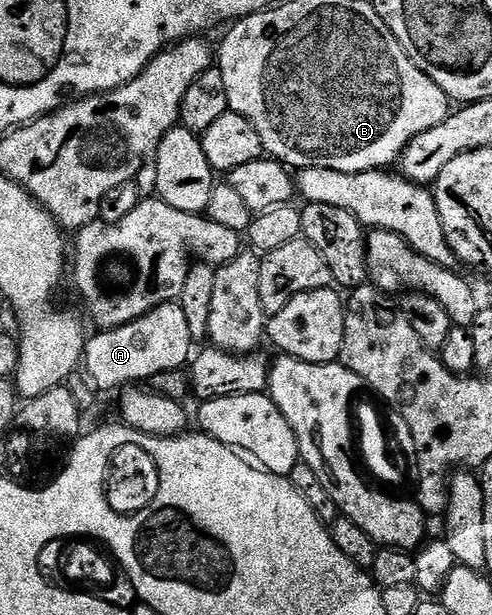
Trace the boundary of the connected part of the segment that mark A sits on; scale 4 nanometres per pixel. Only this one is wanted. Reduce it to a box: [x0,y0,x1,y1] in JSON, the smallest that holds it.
[82,301,193,392]

